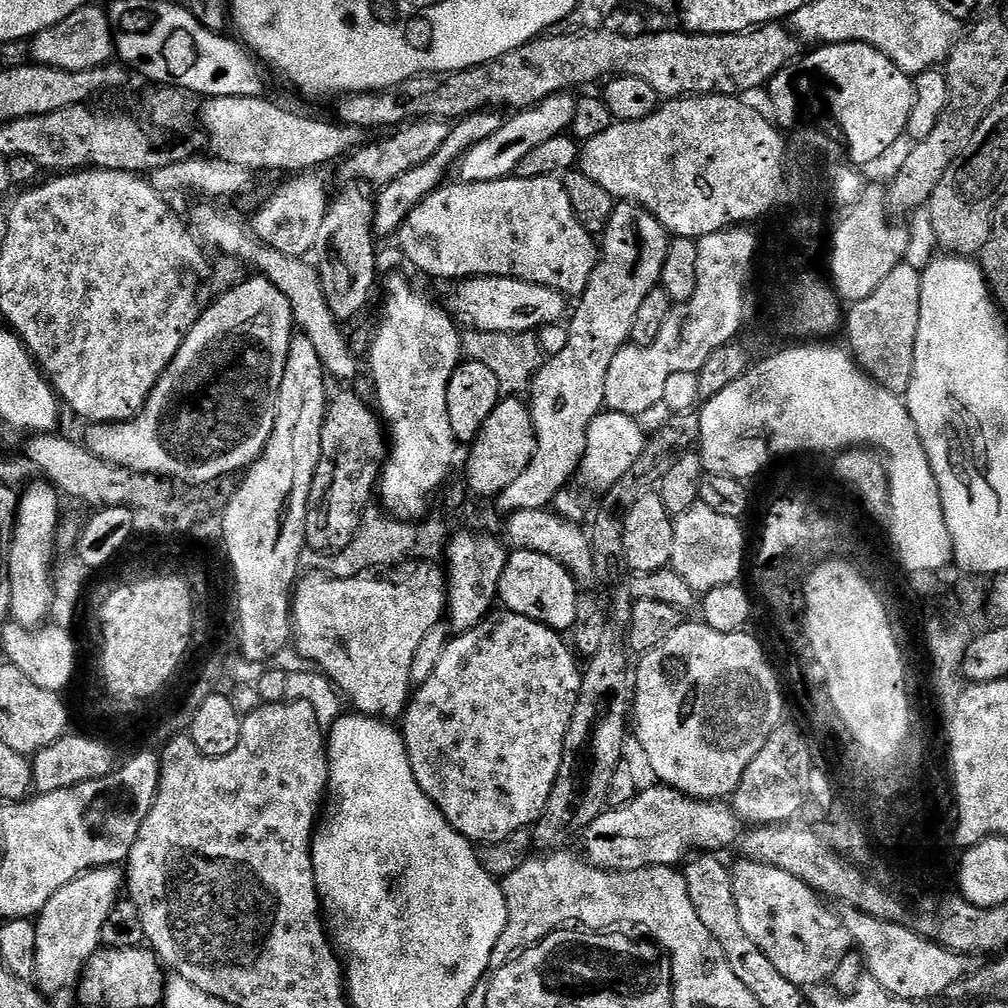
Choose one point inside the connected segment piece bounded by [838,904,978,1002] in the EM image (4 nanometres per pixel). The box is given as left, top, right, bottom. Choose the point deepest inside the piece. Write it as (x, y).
(909, 966)

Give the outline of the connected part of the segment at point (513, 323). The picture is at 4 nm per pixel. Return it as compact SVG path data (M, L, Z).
M473 276L459 281L455 288L451 311L461 321L469 320L472 323L469 325L478 332L536 332L545 324L559 324L565 319L566 298L546 286L509 276Z

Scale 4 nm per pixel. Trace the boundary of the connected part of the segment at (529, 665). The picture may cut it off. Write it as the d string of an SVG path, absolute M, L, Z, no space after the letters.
M507 610L501 613L500 620L489 618L474 630L453 635L449 639L446 650L442 650L442 658L438 658L438 666L434 666L434 674L430 674L430 678L426 678L426 682L413 691L402 717L404 745L408 751L410 766L414 770L414 778L418 778L418 786L422 786L424 793L435 802L440 813L450 822L450 826L454 826L454 830L458 830L468 840L480 846L502 842L502 838L510 838L510 834L523 828L531 829L544 815L552 787L565 767L564 743L575 704L578 702L582 675L581 665L576 665L577 657L561 633L522 614Z

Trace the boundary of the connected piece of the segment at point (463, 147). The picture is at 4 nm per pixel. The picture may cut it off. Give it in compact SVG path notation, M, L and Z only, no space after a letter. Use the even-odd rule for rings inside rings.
M496 110L475 112L465 116L463 120L455 121L449 127L446 142L442 142L442 150L438 150L438 154L434 154L434 158L430 158L430 162L422 162L422 166L402 174L402 178L394 178L394 182L383 185L379 189L380 196L378 192L374 200L376 213L372 219L375 235L380 238L383 236L395 237L400 231L402 222L410 214L410 210L414 210L414 206L421 204L431 192L436 191L445 183L446 177L444 175L451 168L453 171L454 165L460 157L466 155L478 142L486 142L486 138L498 134L498 130L504 125L504 122L505 117Z

